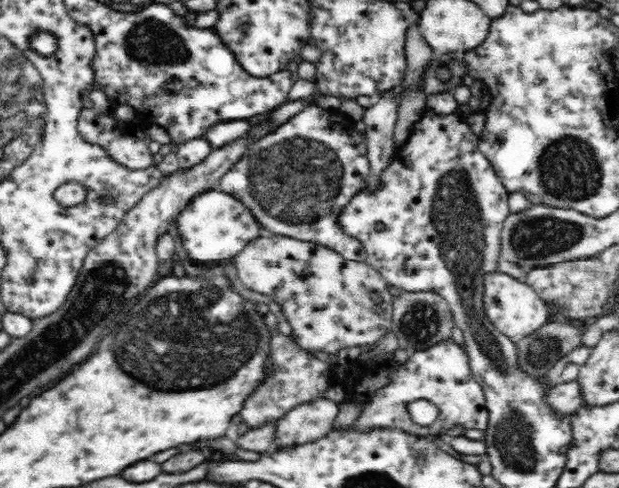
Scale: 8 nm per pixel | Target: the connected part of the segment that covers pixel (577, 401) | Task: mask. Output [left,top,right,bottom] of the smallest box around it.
[545,379,584,415]

